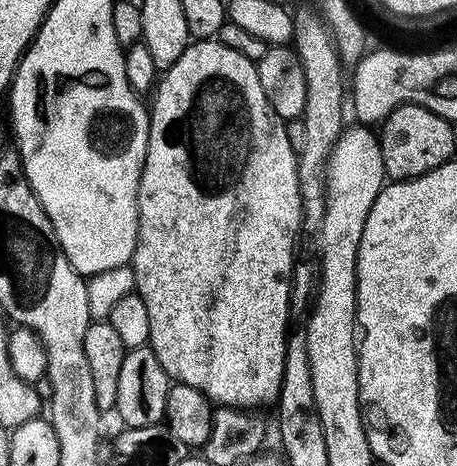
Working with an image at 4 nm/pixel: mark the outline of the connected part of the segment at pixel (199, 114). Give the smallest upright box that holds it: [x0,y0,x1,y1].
[131,39,302,409]

